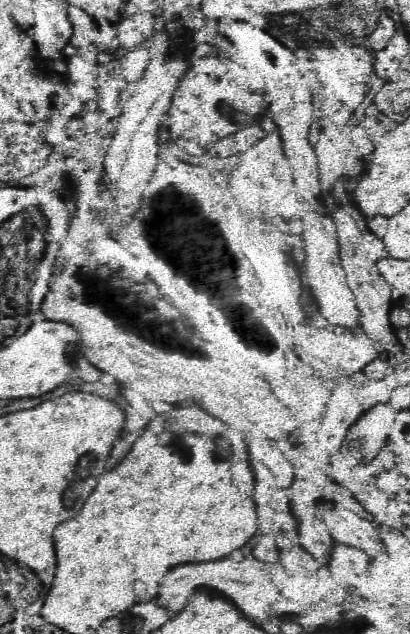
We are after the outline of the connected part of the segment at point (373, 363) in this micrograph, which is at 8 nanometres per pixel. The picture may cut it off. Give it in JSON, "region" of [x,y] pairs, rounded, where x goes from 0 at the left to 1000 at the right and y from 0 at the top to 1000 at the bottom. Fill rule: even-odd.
{"region":[[[902,566],[893,576],[888,576],[888,582],[883,582],[902,598],[927,598],[946,582],[941,582],[941,576],[927,569],[927,566]]]}

